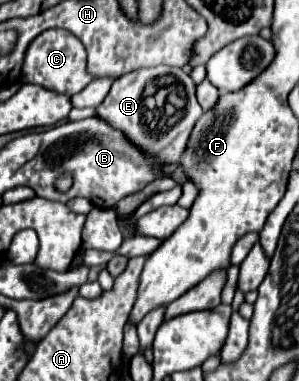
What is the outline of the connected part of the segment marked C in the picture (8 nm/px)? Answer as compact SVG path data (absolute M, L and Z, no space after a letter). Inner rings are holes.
M52 28L48 32L42 32L36 36L26 50L26 60L24 60L24 82L38 84L46 90L54 90L58 94L72 96L80 92L84 86L88 86L92 76L86 72L86 50L84 44L68 30L62 28Z

